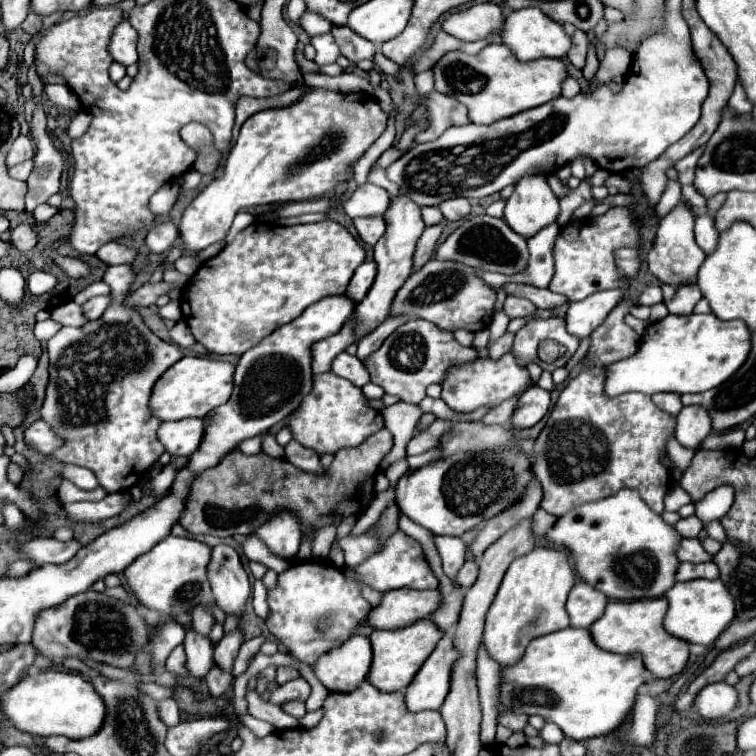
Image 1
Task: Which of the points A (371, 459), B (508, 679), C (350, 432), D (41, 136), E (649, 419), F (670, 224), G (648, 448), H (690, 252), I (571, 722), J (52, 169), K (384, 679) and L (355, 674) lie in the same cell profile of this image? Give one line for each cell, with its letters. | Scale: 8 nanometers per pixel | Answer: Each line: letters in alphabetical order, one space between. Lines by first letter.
A
B I
C
D J
E G
F H
K
L

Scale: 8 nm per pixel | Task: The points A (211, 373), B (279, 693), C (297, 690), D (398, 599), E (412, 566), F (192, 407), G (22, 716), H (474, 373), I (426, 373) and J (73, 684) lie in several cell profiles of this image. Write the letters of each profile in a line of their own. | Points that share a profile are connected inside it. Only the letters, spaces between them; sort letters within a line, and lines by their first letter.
A F
B C
D
E
G J
H
I

